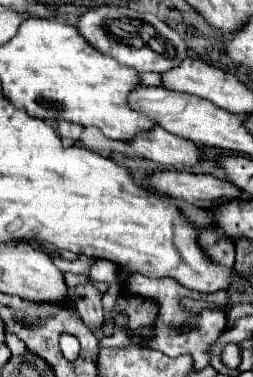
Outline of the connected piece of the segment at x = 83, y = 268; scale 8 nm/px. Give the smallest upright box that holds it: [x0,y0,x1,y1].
[55,257,95,277]

